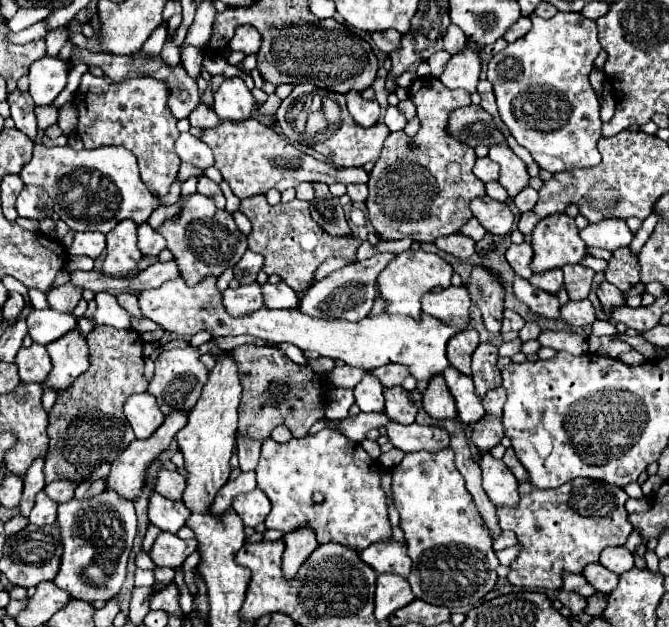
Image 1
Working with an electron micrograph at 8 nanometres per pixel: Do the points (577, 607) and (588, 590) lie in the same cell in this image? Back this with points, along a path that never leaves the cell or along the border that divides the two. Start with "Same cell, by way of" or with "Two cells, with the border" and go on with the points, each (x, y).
Two cells, with the border (562, 587), (564, 589), (567, 589), (568, 591), (575, 591), (576, 593), (578, 593), (578, 595), (581, 595), (582, 597), (586, 598)

